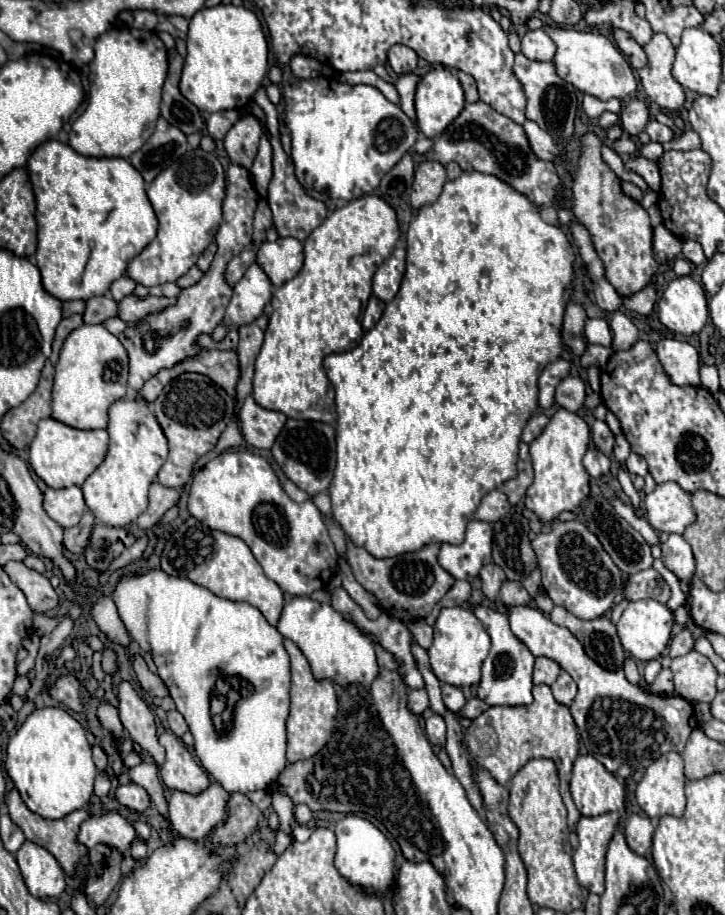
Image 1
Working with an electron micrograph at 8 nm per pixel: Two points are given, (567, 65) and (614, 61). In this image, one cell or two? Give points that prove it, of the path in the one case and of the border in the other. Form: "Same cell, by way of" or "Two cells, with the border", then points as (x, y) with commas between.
Same cell, by way of (606, 55)

